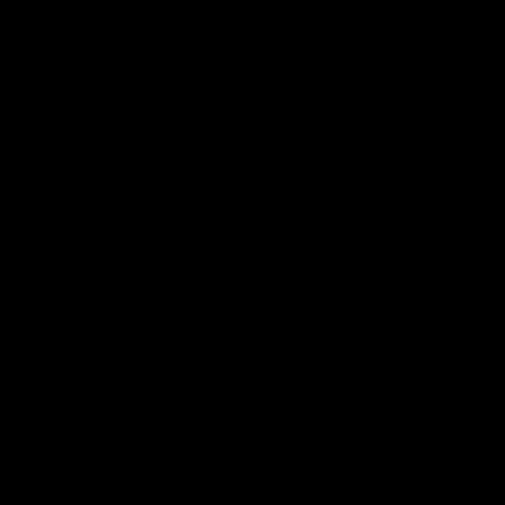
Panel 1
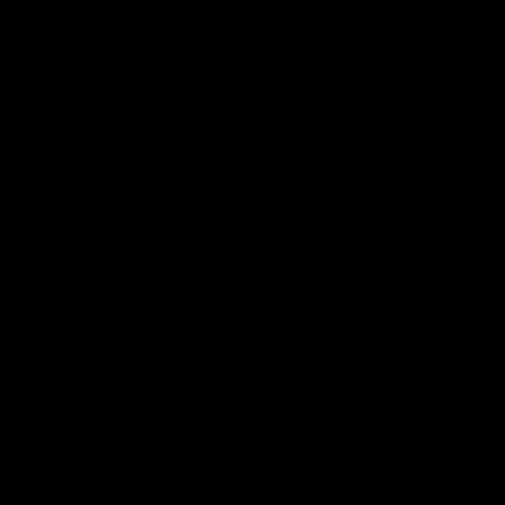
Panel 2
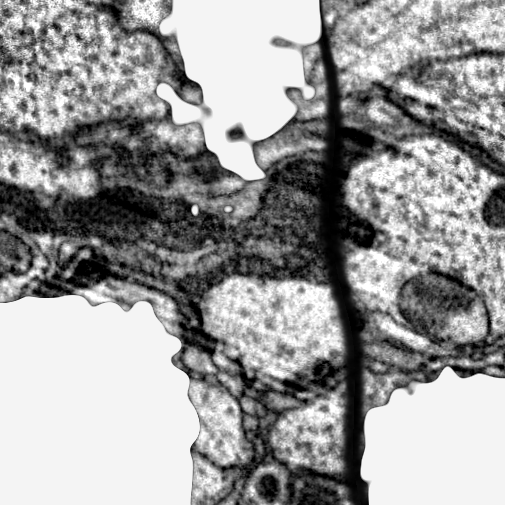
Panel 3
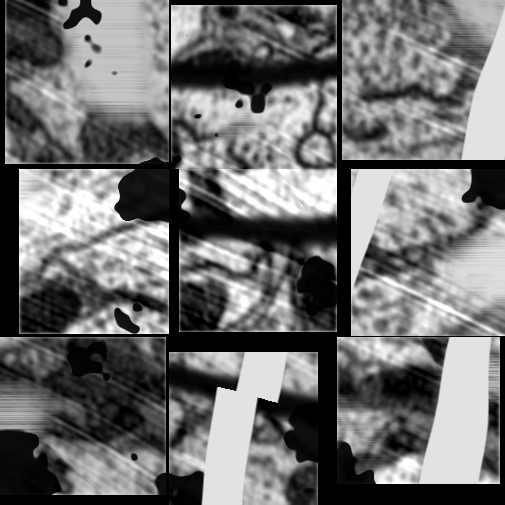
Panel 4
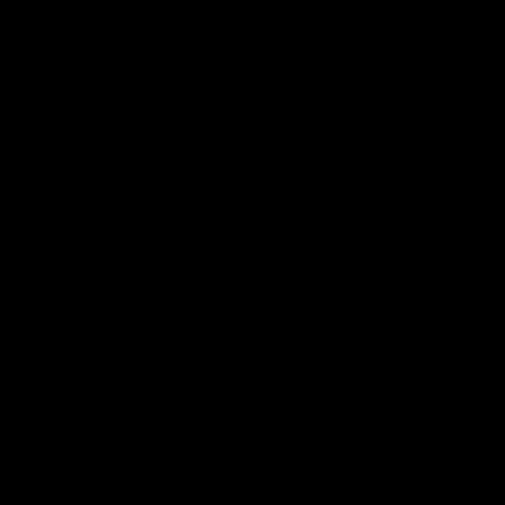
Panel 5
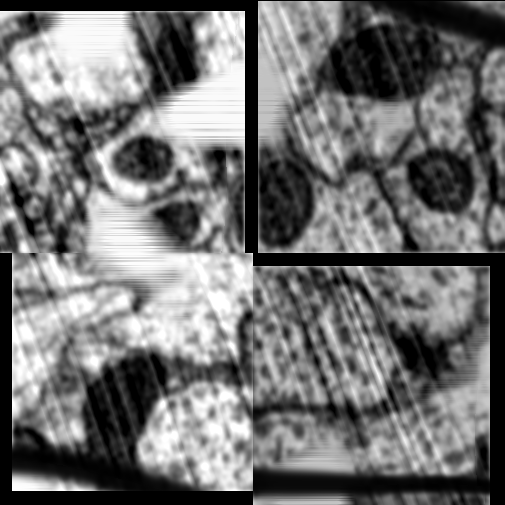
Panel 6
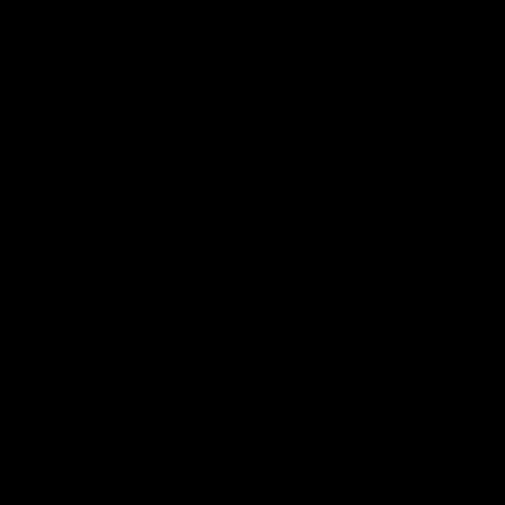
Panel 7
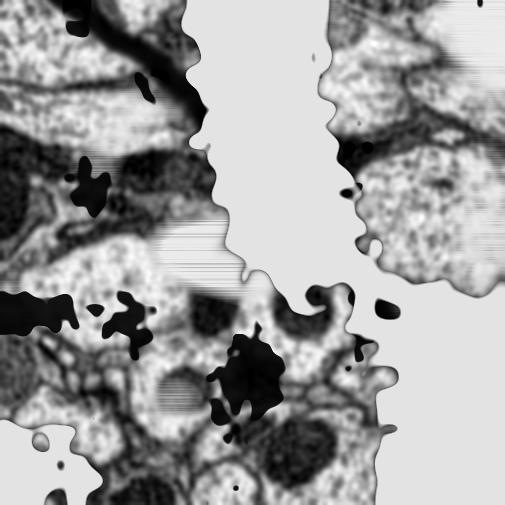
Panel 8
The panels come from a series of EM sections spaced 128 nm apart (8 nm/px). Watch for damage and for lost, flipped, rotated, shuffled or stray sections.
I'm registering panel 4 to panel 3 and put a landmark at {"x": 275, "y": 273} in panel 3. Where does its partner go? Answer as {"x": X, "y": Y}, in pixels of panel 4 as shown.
{"x": 83, "y": 442}

